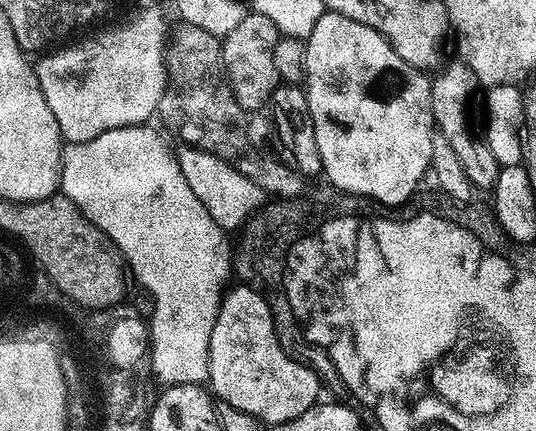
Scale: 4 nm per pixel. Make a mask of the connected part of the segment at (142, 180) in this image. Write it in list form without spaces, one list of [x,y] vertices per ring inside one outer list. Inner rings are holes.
[[[130,125],[126,129],[113,129],[104,135],[100,135],[91,141],[67,144],[62,151],[62,179],[60,182],[61,192],[100,230],[110,231],[114,234],[119,245],[122,245],[130,255],[130,261],[134,262],[137,273],[141,274],[142,281],[151,288],[149,296],[154,297],[154,314],[148,317],[149,326],[149,356],[148,363],[154,373],[159,373],[166,380],[167,386],[181,385],[189,383],[192,385],[202,385],[210,379],[210,340],[212,339],[212,327],[216,327],[216,315],[222,306],[223,293],[225,291],[225,279],[227,278],[227,258],[231,252],[231,242],[226,239],[224,229],[208,215],[208,207],[196,199],[192,192],[192,187],[188,187],[188,179],[184,179],[184,171],[180,171],[175,150],[165,147],[165,139],[162,135],[155,133],[151,127],[146,125]]]

